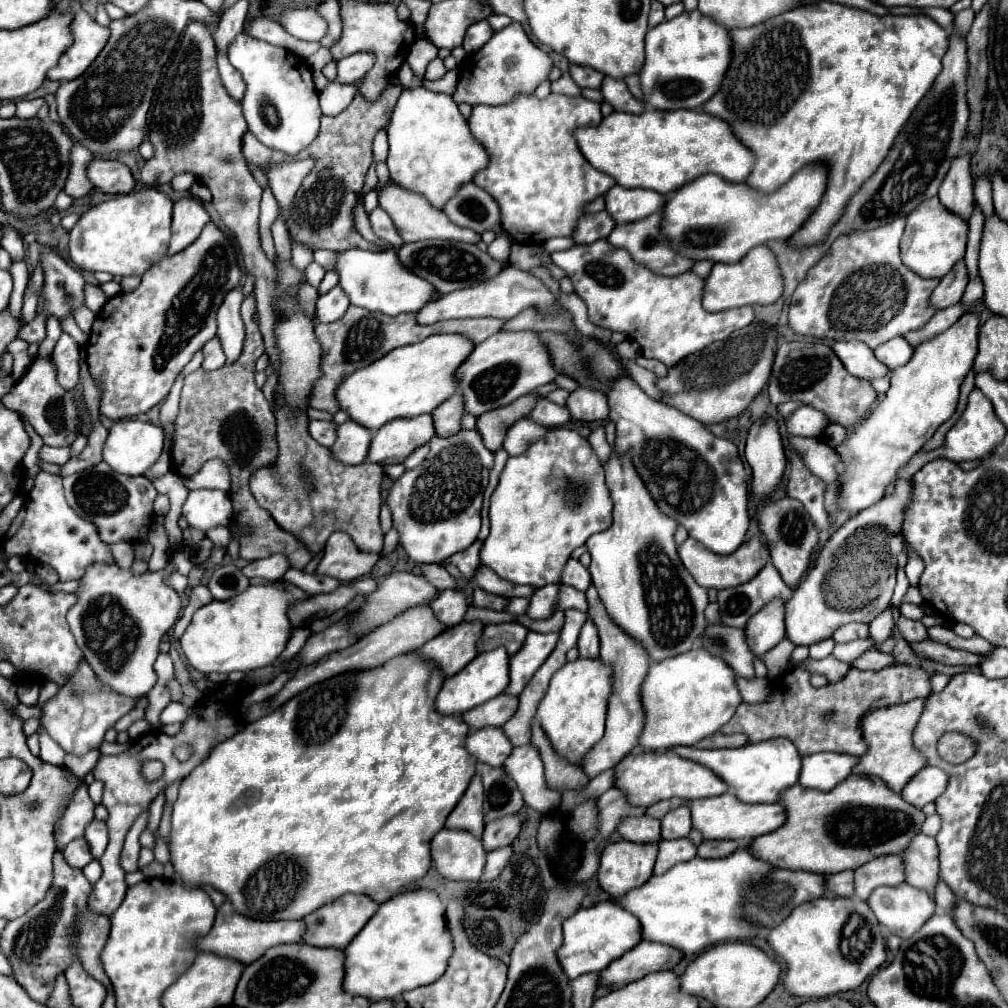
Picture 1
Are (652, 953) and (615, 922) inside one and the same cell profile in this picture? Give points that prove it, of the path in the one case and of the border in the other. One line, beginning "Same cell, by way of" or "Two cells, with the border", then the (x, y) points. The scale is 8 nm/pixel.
Two cells, with the border (599, 973), (613, 959), (619, 958), (628, 950), (631, 950), (641, 940)

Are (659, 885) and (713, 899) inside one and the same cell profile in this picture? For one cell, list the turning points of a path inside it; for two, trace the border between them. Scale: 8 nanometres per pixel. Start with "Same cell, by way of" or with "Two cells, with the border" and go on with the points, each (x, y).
Same cell, by way of (680, 894)

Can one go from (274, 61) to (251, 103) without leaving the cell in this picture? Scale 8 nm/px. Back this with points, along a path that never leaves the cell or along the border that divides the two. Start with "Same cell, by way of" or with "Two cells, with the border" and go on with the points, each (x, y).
Same cell, by way of (257, 82)

